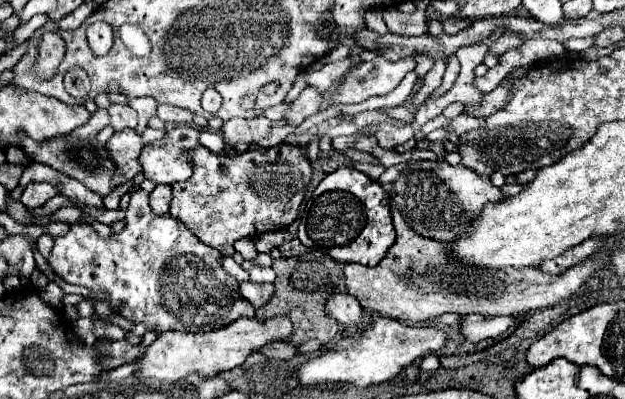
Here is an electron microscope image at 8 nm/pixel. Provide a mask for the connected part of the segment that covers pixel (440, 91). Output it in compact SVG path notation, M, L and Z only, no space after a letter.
M449 57L449 59L447 59L447 71L445 71L445 75L443 75L443 83L429 95L429 99L437 99L437 97L445 95L445 93L453 87L457 75L459 75L459 61L457 61L457 57Z

